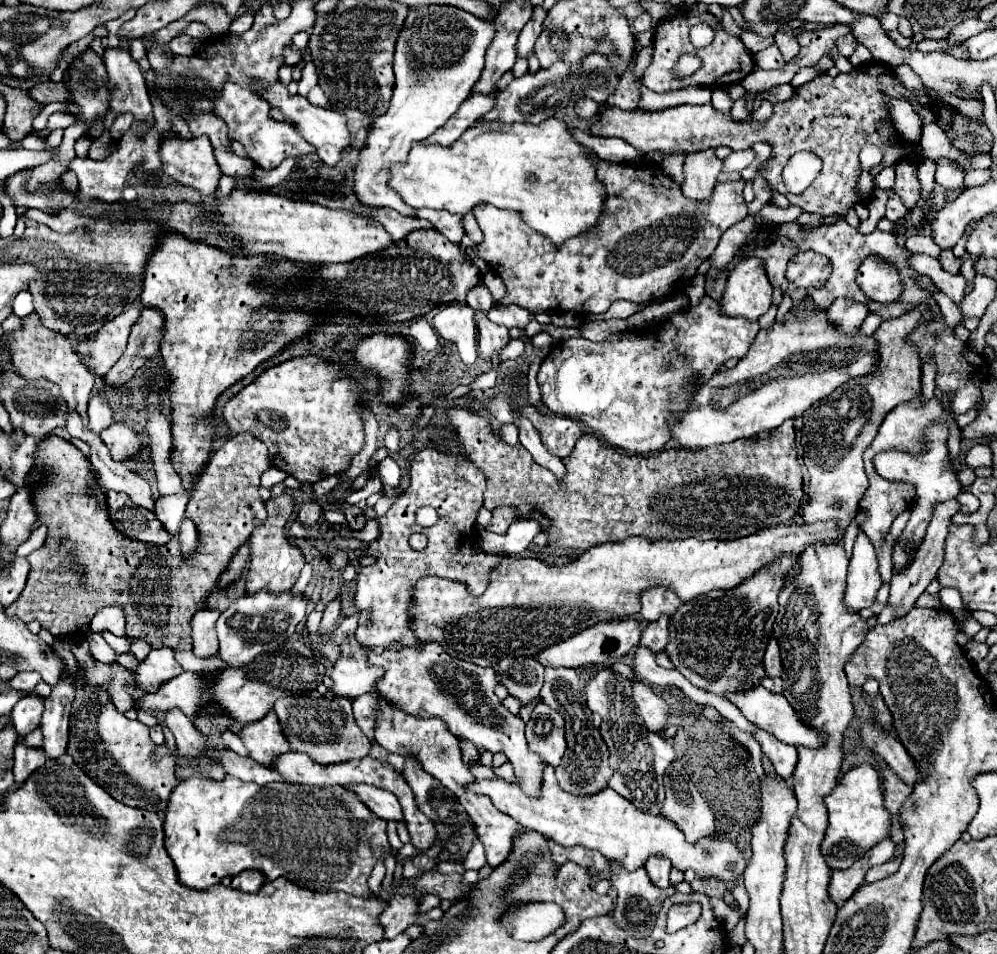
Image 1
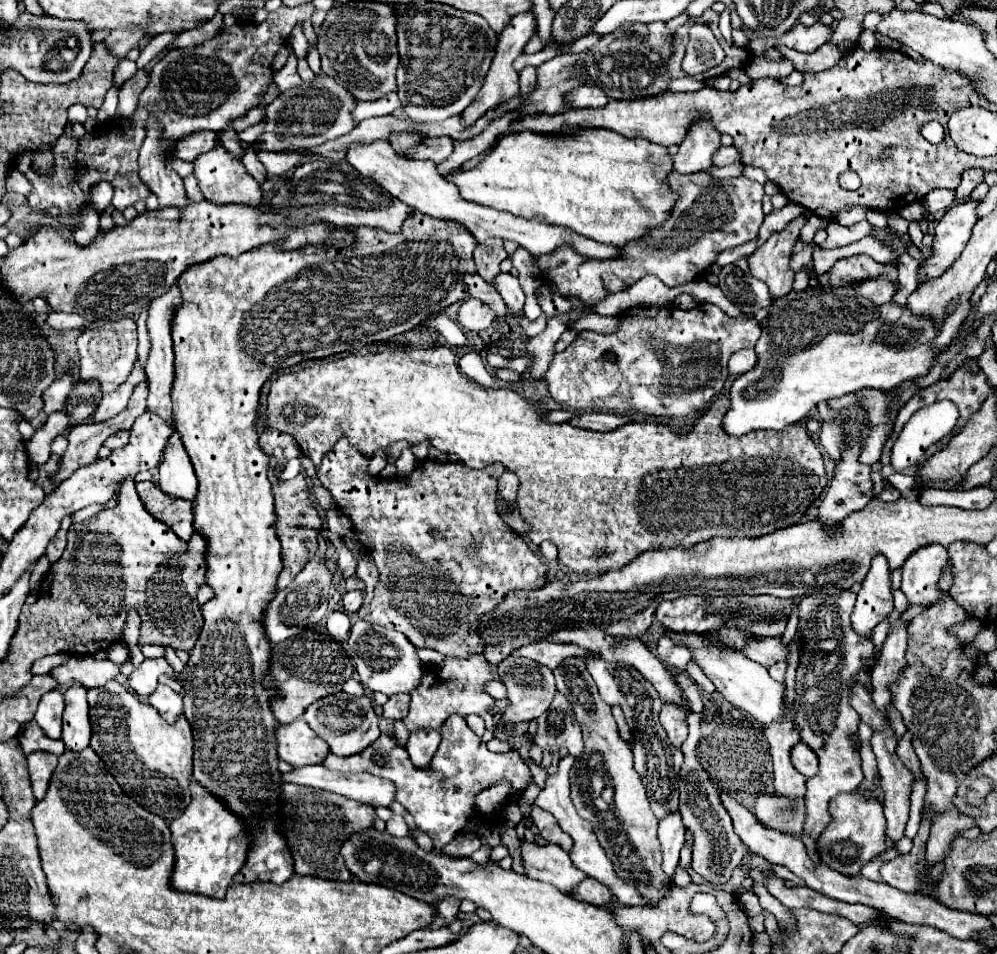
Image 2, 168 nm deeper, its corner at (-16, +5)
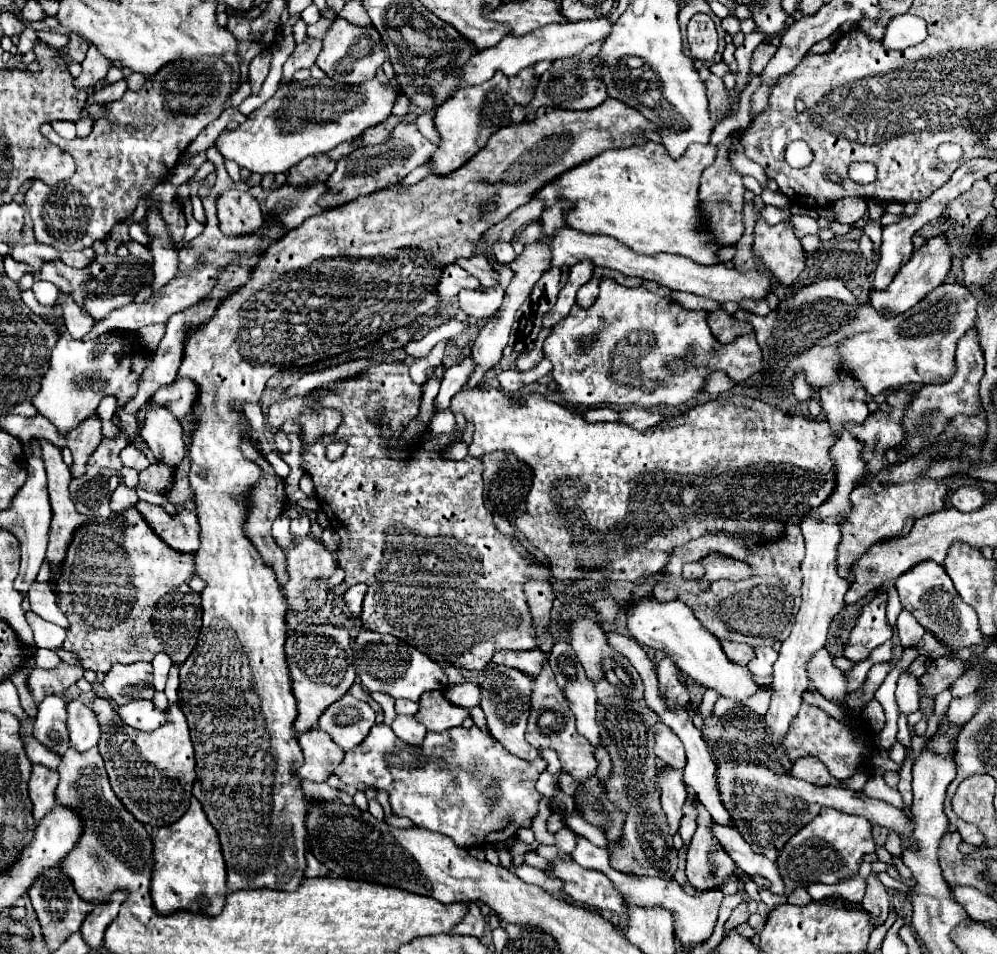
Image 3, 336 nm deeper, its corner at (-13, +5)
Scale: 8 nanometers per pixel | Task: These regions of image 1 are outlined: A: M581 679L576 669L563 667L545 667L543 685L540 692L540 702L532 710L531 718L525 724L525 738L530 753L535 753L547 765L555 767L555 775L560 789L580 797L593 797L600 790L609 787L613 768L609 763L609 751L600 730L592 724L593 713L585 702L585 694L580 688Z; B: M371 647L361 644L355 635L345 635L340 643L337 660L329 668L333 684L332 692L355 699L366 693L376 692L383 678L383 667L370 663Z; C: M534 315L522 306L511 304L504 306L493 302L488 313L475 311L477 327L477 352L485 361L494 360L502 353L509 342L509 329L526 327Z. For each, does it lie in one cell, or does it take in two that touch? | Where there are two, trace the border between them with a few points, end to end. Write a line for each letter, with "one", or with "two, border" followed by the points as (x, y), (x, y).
A: two, border (540, 701), (555, 709), (564, 720), (566, 746), (561, 760), (555, 767)
B: one
C: two, border (487, 313), (486, 315), (491, 321), (509, 328)

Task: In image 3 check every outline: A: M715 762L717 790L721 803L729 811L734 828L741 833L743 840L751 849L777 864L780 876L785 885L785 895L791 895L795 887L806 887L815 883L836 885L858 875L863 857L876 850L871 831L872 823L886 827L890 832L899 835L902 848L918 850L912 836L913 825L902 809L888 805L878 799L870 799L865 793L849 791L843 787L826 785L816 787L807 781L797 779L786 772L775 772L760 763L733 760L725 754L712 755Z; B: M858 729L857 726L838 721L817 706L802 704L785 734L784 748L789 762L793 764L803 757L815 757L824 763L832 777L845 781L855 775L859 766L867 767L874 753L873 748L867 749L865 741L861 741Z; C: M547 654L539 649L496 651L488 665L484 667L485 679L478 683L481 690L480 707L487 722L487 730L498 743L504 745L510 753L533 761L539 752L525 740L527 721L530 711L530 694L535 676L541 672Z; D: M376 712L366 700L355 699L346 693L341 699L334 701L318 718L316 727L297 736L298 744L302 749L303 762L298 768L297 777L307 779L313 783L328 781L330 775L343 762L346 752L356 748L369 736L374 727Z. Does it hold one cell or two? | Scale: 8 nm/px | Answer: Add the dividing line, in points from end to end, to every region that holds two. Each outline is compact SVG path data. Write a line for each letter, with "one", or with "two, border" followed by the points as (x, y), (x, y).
A: two, border (871, 823), (864, 816), (824, 806), (782, 846), (774, 861)
B: one
C: two, border (490, 662), (516, 668), (534, 677)
D: two, border (316, 727), (324, 730), (346, 751)

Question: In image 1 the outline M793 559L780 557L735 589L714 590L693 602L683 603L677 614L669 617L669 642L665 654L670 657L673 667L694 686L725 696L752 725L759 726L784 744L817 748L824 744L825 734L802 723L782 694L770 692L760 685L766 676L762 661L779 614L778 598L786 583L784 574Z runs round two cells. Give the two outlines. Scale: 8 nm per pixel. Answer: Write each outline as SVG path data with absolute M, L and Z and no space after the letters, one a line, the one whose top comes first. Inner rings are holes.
M780 557L769 568L760 570L755 577L748 578L735 589L714 590L679 606L677 614L669 617L669 642L665 650L673 667L694 686L720 696L725 696L728 691L744 691L760 685L766 676L762 661L768 639L773 635L774 621L779 614L778 598L786 583L784 574L793 559L794 557Z
M756 685L744 691L728 691L725 698L740 710L749 723L759 726L760 729L765 730L765 733L776 737L784 744L807 748L817 748L824 744L825 734L802 723L797 717L797 712L793 711L792 706L789 706L788 700L782 694L775 694L763 688L762 685Z

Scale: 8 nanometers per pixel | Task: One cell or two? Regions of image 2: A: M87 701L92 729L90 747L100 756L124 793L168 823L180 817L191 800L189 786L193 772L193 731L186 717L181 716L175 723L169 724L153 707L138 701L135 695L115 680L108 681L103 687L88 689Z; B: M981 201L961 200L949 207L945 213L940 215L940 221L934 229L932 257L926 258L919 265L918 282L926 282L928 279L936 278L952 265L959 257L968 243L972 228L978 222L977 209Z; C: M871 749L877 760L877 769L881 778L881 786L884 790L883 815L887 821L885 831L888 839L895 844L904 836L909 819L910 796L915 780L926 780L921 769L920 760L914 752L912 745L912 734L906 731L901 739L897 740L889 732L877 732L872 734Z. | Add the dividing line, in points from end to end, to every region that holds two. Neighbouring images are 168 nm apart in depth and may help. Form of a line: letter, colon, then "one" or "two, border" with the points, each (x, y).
A: one
B: one
C: two, border (898, 740), (895, 746), (895, 753), (915, 779)

